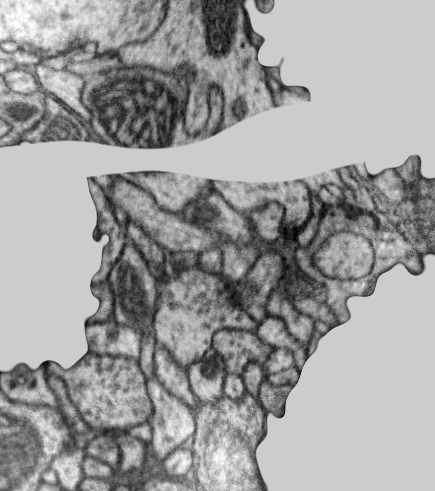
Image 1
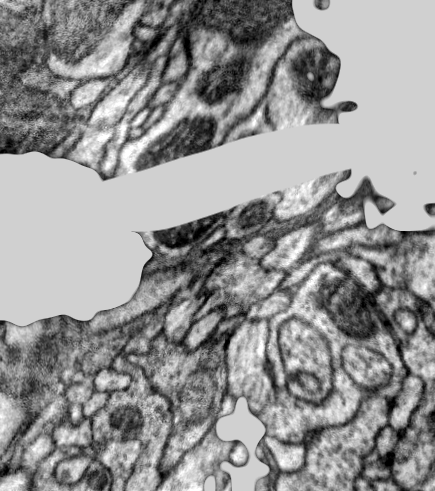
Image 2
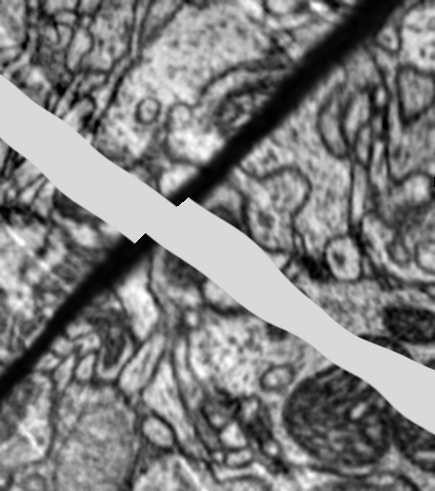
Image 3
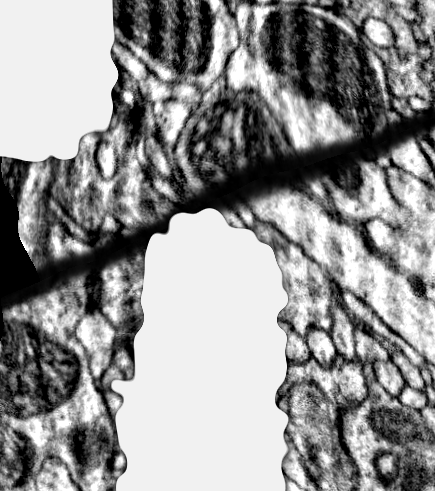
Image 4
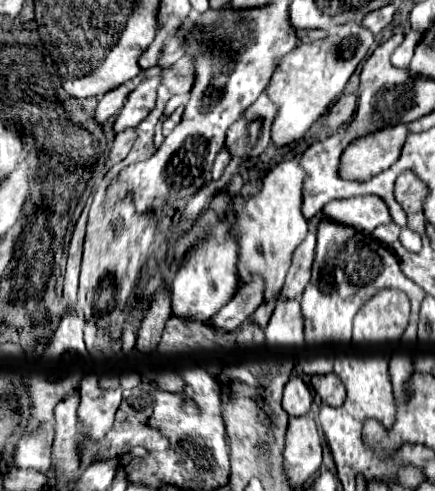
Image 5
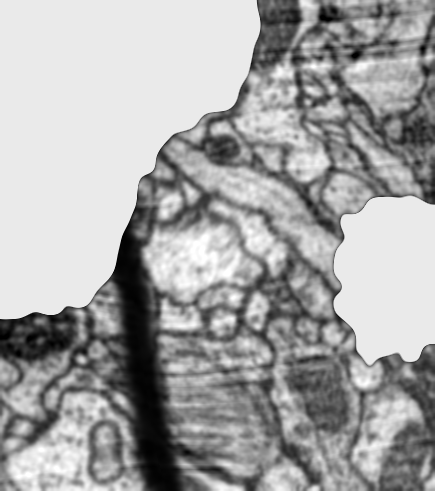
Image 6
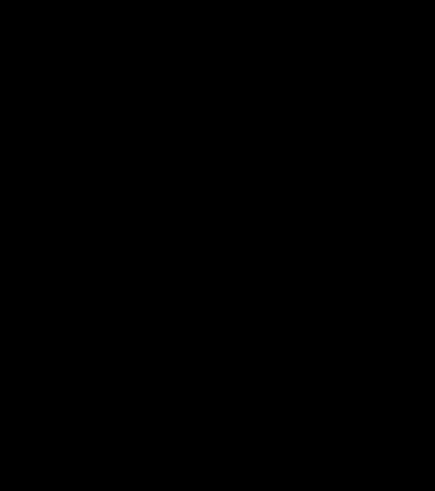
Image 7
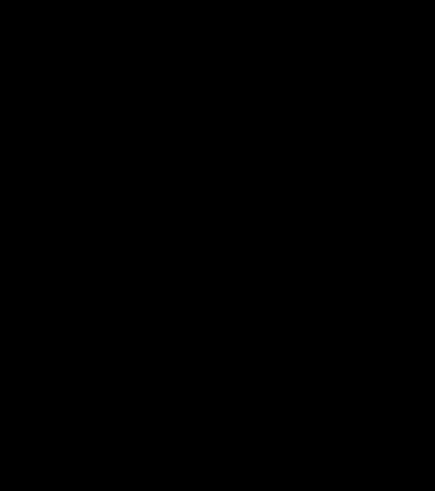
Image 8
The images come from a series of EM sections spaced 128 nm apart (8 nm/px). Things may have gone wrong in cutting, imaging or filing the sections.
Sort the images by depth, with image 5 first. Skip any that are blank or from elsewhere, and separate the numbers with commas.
5, 2, 4, 6, 1, 3

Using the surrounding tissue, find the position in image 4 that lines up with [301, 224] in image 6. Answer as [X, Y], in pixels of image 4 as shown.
[374, 271]

